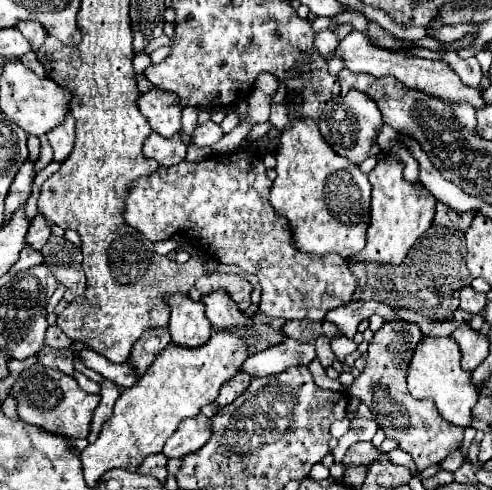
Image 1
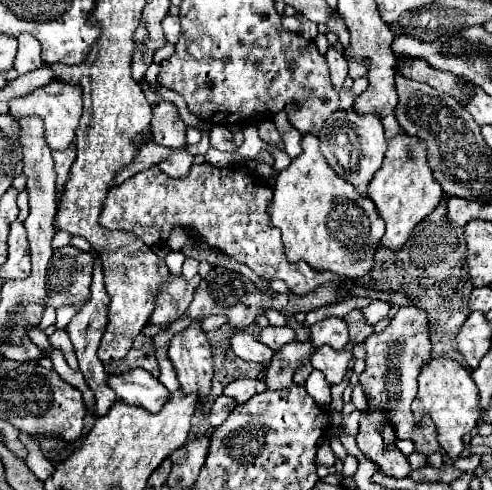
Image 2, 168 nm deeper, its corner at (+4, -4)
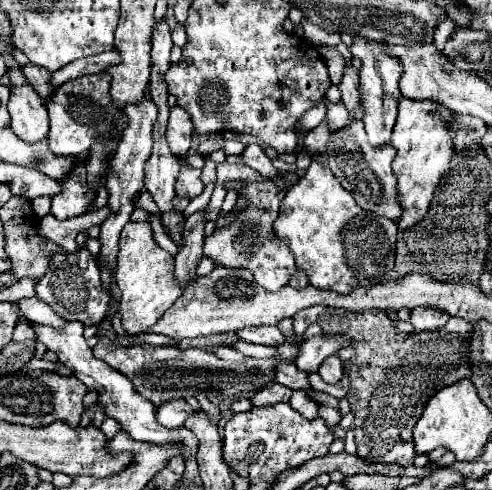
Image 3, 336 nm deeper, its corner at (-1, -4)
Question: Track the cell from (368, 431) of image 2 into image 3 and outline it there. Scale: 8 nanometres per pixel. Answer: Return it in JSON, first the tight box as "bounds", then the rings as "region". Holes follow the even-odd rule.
{"bounds":[292,306,472,466],"region":[[[328,306],[300,310],[292,322],[298,340],[302,340],[304,326],[310,326],[312,322],[320,324],[326,334],[346,334],[352,340],[356,354],[352,360],[344,362],[344,368],[350,374],[350,390],[346,398],[356,414],[352,422],[358,446],[356,454],[368,462],[410,466],[416,456],[412,428],[420,418],[428,396],[432,396],[436,388],[444,388],[468,376],[468,342],[472,324],[458,320],[456,326],[446,324],[434,332],[400,334],[392,328],[386,312],[378,308],[350,312]]]}

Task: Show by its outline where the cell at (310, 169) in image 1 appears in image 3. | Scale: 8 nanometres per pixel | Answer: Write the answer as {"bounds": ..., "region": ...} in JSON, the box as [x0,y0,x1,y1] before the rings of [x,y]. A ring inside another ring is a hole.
{"bounds":[274,156,396,292],"region":[[[312,156],[312,164],[302,176],[302,180],[298,180],[286,190],[278,218],[274,222],[274,234],[288,244],[296,260],[296,268],[308,274],[312,286],[334,292],[350,292],[352,286],[380,284],[394,264],[396,232],[396,224],[390,218],[376,216],[374,212],[364,212],[356,204],[354,196],[338,184],[336,176],[320,164],[320,156]]]}

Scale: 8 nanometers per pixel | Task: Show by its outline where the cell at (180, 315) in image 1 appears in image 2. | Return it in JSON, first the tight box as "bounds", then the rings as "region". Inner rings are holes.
{"bounds":[169,320,213,404],"region":[[[197,320],[173,336],[169,344],[169,358],[177,368],[181,390],[195,392],[199,396],[199,404],[205,404],[211,390],[213,360],[211,346]]]}

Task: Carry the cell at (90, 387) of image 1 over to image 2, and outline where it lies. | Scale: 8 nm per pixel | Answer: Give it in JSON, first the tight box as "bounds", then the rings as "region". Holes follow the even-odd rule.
{"bounds":[49,330,77,368],"region":[[[55,330],[55,332],[49,336],[49,342],[53,344],[53,348],[59,348],[59,350],[63,352],[65,360],[67,360],[73,368],[77,368],[77,360],[75,360],[73,348],[71,348],[71,340],[69,340],[69,336],[67,336],[65,330]]]}

